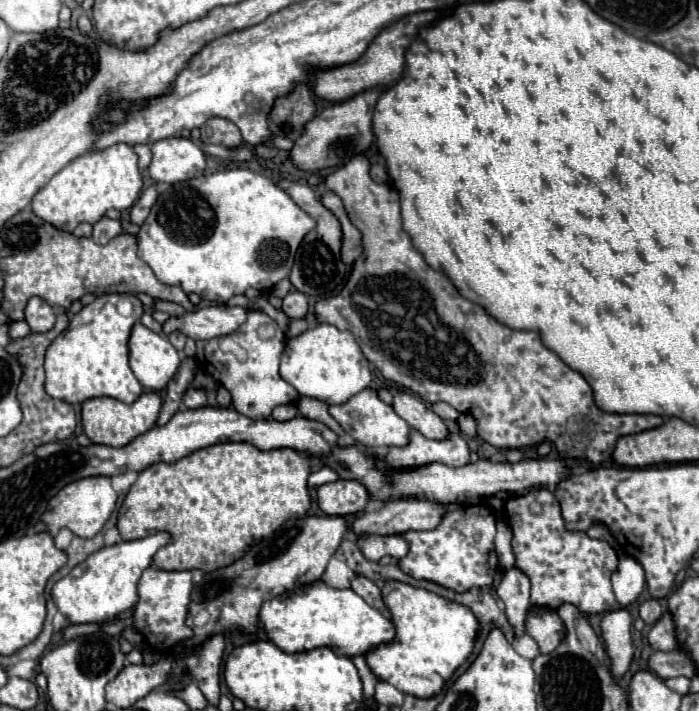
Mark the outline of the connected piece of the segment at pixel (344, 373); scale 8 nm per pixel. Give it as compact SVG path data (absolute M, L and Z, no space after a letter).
M318 324L310 330L306 330L304 334L288 340L286 350L282 354L282 362L280 362L280 376L296 388L296 392L300 396L308 396L308 398L316 398L320 402L326 404L344 404L348 402L348 398L352 398L352 394L358 394L360 390L370 386L372 374L370 374L370 364L364 358L362 350L358 348L354 336L348 330L338 330L332 324Z

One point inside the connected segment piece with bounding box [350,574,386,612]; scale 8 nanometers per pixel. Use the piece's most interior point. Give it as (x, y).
(362, 586)

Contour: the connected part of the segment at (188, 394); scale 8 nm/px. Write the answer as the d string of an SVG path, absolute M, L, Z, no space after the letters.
M188 388L188 390L184 392L182 402L186 404L186 408L202 408L202 406L206 406L206 394L204 394L202 390Z

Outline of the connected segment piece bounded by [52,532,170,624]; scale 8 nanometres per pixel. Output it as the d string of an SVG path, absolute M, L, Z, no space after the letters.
M156 532L150 534L146 538L140 540L130 540L130 542L118 542L114 546L106 546L94 554L90 554L82 564L78 564L68 576L64 576L62 580L58 580L52 586L52 600L56 604L56 608L70 620L70 624L98 624L98 622L106 622L112 620L114 616L128 612L134 608L134 604L138 602L138 580L140 574L152 564L152 556L156 554L158 548L166 546L170 542L170 534L166 532Z

